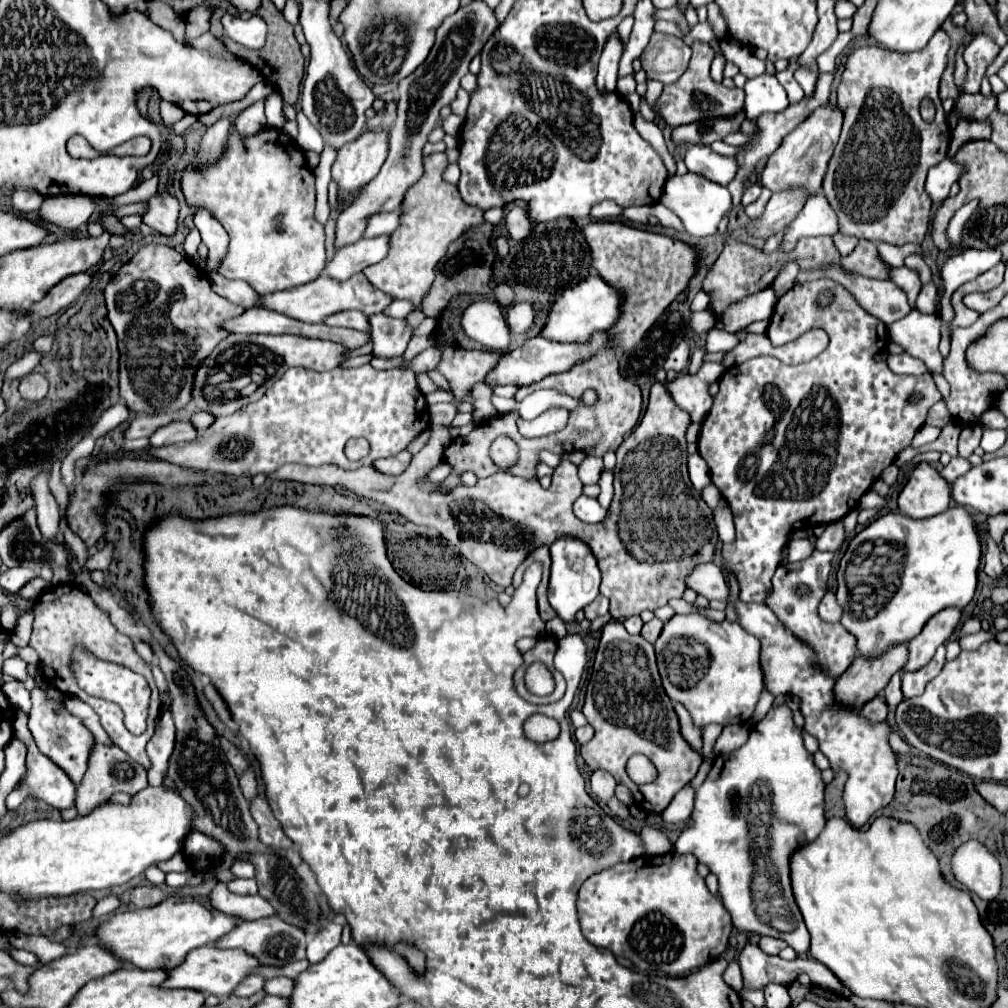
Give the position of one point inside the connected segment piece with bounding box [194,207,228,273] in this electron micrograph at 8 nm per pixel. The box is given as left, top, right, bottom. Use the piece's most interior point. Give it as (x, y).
(214, 237)

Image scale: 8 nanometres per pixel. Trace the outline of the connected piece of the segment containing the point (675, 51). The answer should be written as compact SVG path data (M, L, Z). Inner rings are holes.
M652 33L640 61L648 81L662 81L664 85L670 85L682 77L690 55L692 51L682 39L666 33Z

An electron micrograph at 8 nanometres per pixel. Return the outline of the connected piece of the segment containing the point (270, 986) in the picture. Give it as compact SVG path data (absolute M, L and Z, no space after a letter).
M274 977L274 979L268 979L268 981L266 981L264 991L266 991L268 995L290 997L292 991L294 991L294 985L296 985L296 979L290 979L290 977Z

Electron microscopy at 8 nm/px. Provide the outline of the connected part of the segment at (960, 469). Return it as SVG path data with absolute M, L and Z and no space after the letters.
M954 457L946 467L942 467L940 477L946 479L948 483L952 483L956 477L964 475L964 471L968 471L968 469L970 469L970 463L968 463L966 459L962 459L962 457Z

